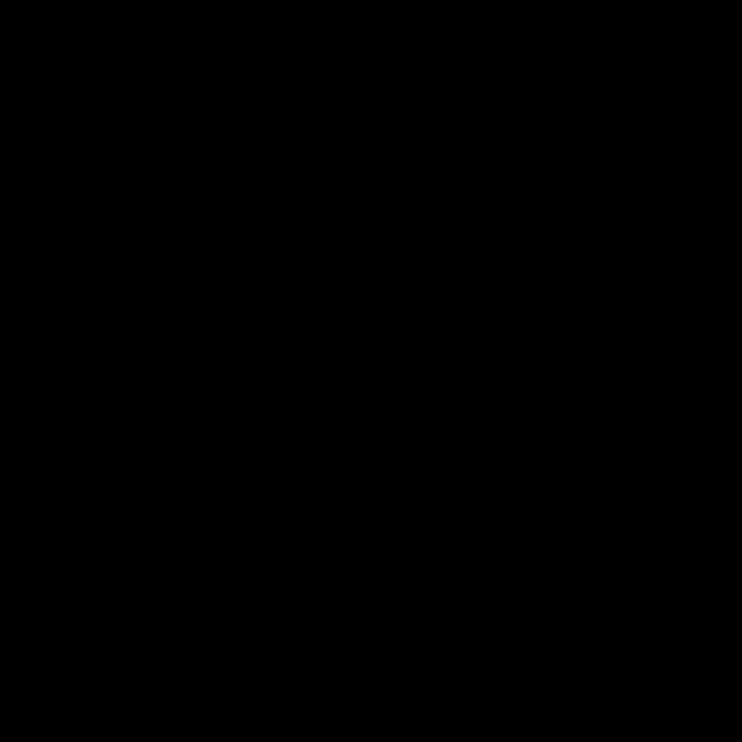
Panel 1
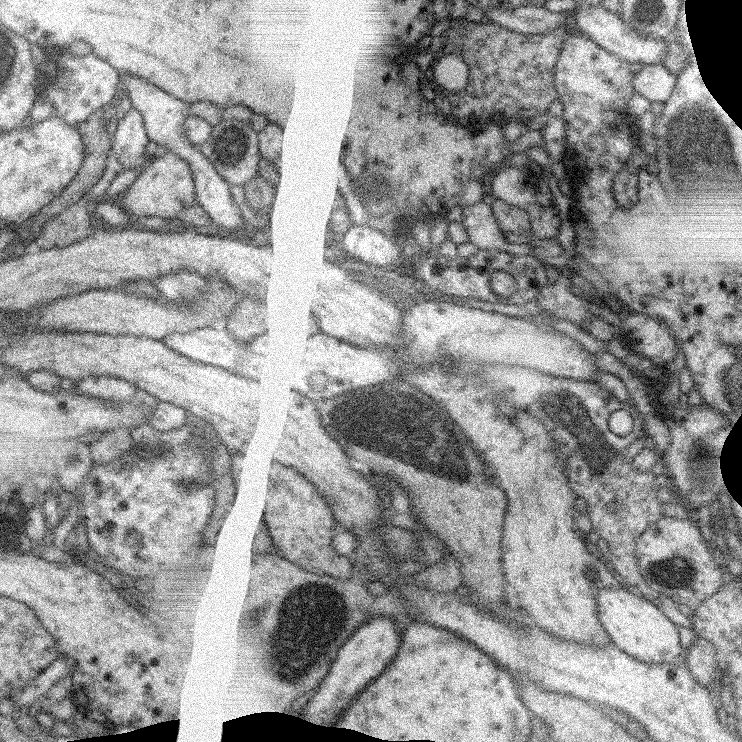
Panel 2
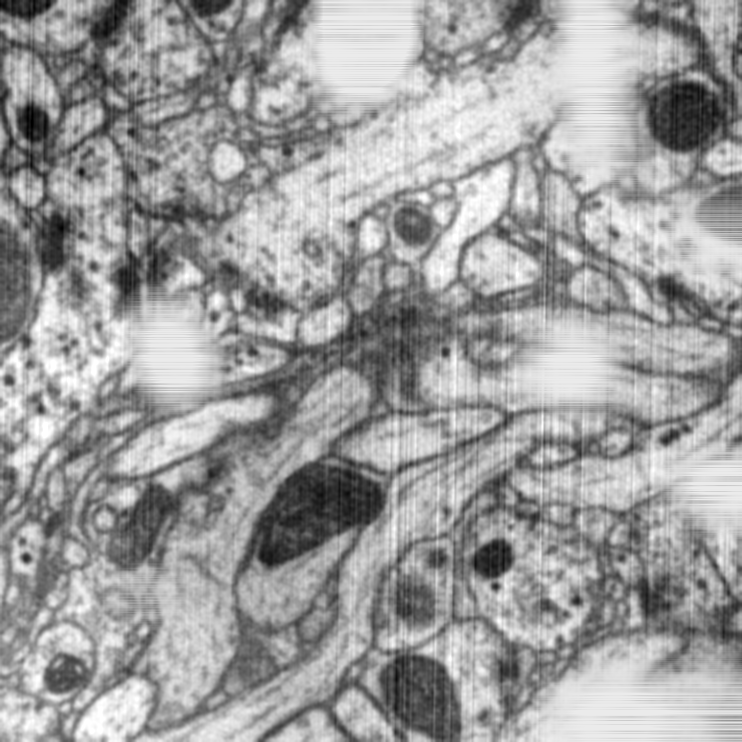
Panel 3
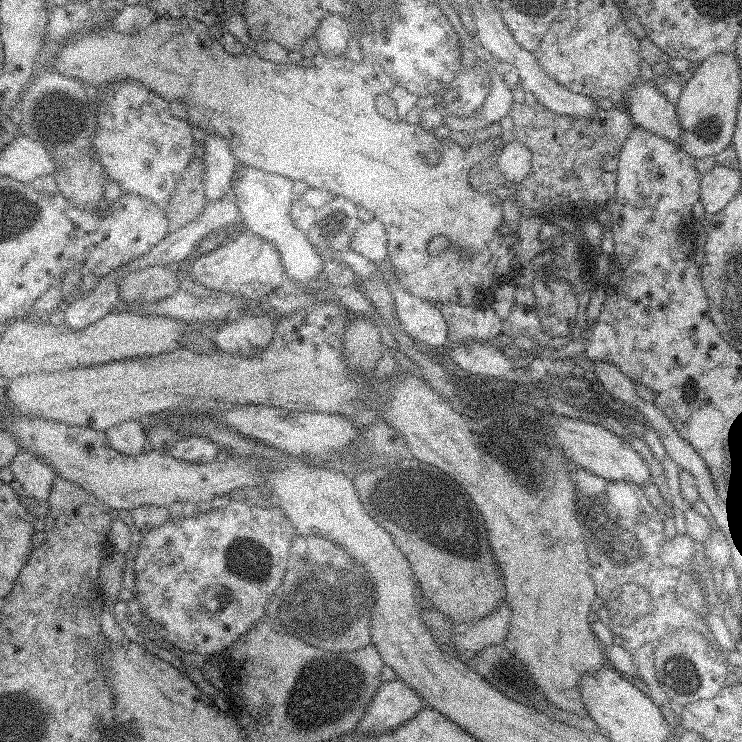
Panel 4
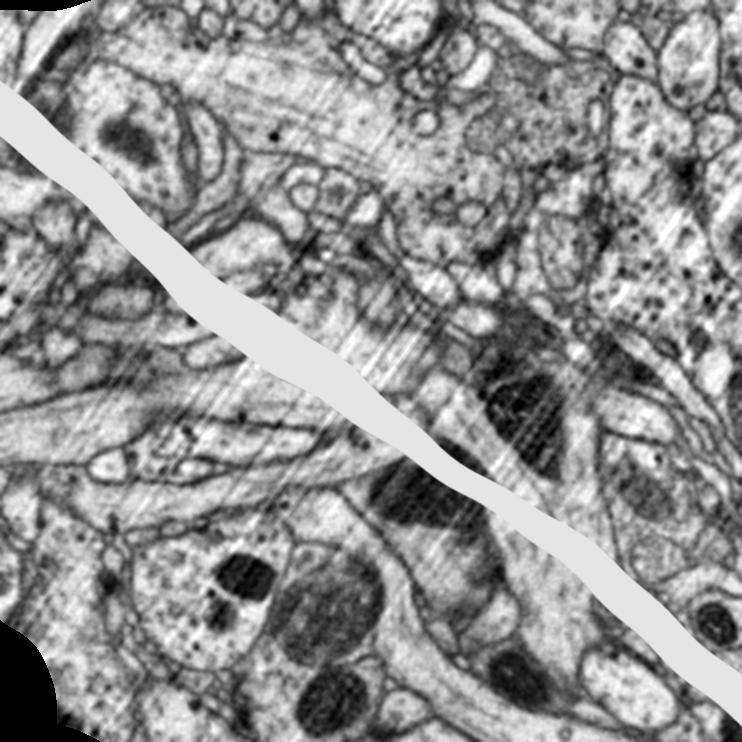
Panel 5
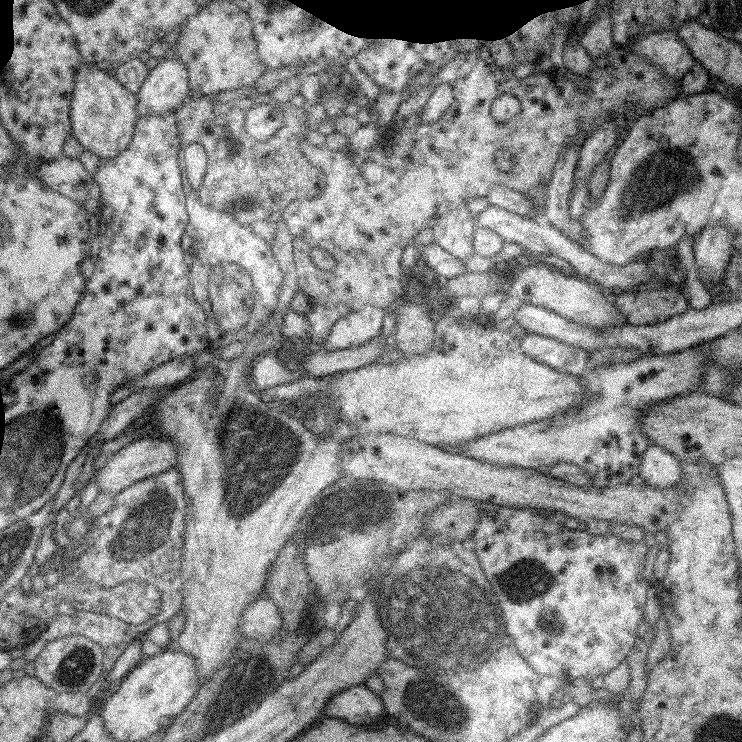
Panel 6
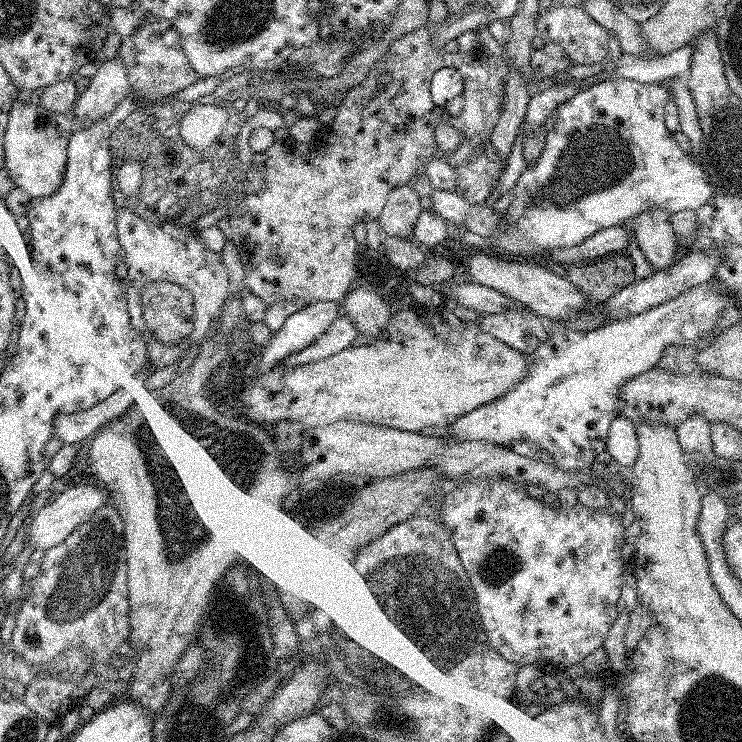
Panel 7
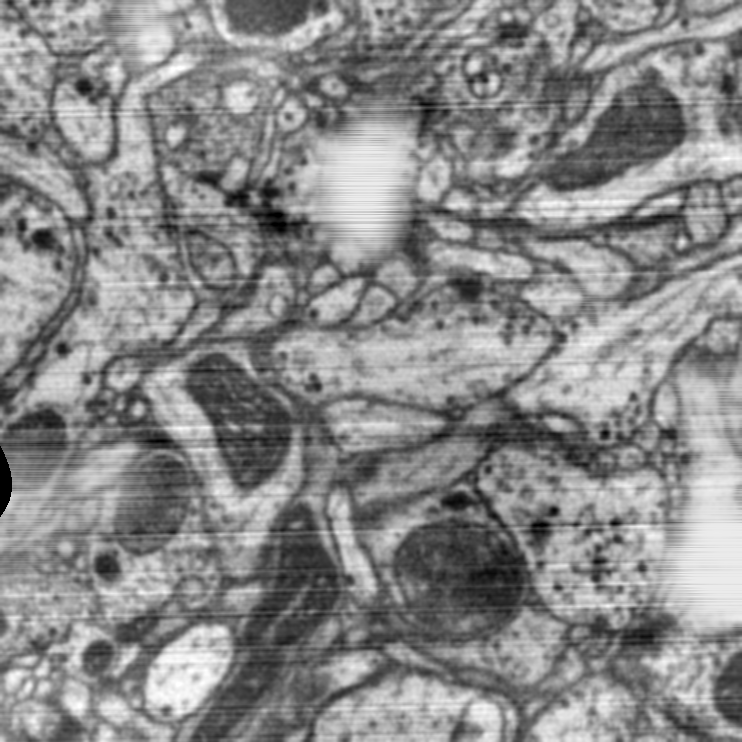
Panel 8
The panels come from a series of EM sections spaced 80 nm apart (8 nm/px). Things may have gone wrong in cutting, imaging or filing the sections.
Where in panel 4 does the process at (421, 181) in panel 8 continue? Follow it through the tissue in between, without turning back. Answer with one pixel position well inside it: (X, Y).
(334, 223)

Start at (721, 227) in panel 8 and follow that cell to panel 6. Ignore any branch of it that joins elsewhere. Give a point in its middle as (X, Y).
(712, 246)

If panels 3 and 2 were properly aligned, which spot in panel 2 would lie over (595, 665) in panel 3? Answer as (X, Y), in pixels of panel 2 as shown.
(91, 597)

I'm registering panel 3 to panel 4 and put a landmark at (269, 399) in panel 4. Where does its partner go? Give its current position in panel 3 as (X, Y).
(472, 399)

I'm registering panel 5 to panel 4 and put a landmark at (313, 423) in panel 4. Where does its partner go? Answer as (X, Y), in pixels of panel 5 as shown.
(298, 434)

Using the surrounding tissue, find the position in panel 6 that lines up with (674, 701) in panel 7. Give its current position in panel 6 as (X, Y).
(684, 733)

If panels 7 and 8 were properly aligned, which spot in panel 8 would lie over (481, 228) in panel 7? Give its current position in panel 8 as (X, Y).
(521, 199)

